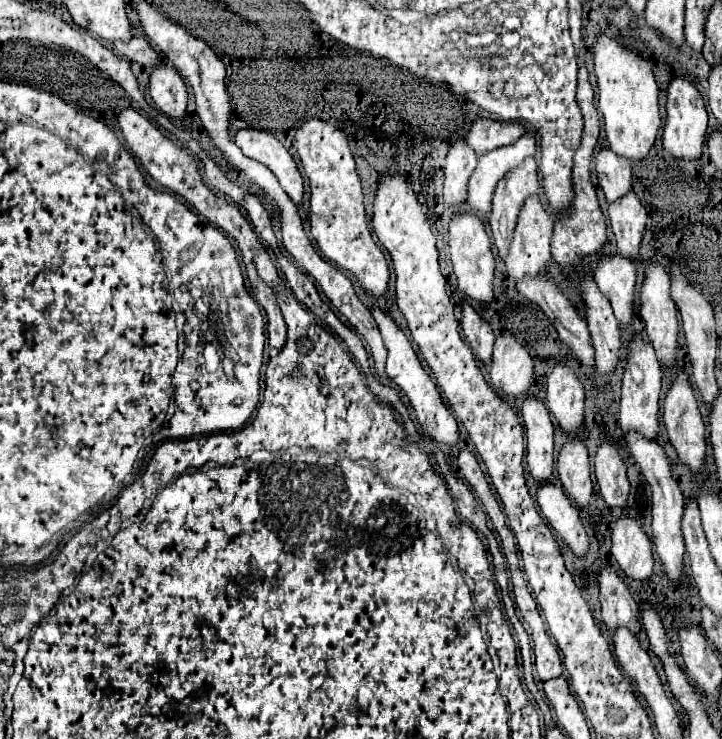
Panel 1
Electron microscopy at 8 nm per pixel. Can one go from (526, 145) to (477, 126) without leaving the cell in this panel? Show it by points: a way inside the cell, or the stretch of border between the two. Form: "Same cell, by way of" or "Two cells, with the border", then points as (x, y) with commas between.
Two cells, with the border (478, 155), (492, 152), (494, 149), (499, 149), (506, 145), (512, 145), (512, 143), (515, 143), (528, 131)

